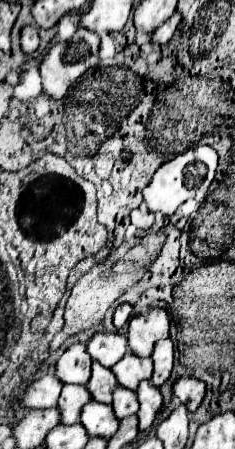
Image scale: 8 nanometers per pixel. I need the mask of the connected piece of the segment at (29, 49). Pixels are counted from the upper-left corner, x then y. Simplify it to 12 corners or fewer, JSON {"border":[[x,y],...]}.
{"border":[[26,26],[20,36],[20,46],[26,56],[40,46],[36,26]]}

